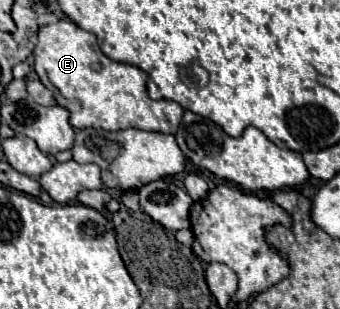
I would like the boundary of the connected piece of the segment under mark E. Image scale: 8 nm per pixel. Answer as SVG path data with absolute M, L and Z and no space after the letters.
M70 20L42 26L34 48L34 70L40 82L54 92L60 106L70 112L74 128L124 130L140 128L160 134L176 134L182 120L182 106L172 100L150 100L146 92L146 72L138 66L114 62L102 54L96 36L78 28Z

